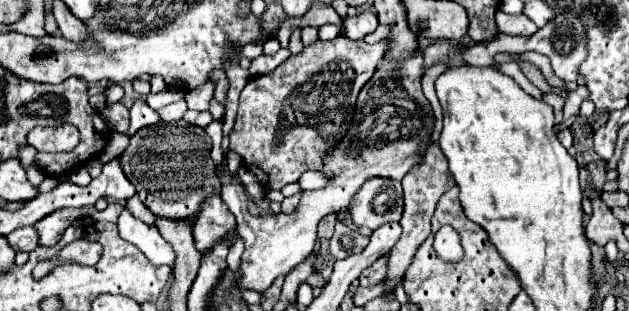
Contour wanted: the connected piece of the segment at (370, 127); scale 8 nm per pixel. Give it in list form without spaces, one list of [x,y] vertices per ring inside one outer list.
[[[414,52],[404,60],[384,58],[376,68],[370,82],[364,84],[358,96],[356,112],[352,118],[352,126],[340,146],[332,156],[324,156],[322,172],[332,178],[332,184],[322,190],[302,192],[300,204],[292,214],[270,214],[270,216],[252,216],[244,206],[244,186],[238,178],[228,170],[226,160],[220,164],[218,178],[222,182],[222,200],[228,204],[230,212],[236,216],[238,234],[244,238],[246,248],[240,262],[240,278],[234,278],[232,290],[256,290],[266,292],[274,278],[288,274],[294,266],[298,266],[316,244],[316,226],[326,214],[338,214],[340,210],[348,212],[352,194],[364,184],[366,178],[386,176],[394,180],[402,180],[406,172],[414,164],[422,160],[422,154],[430,142],[430,134],[434,130],[434,114],[430,102],[422,94],[420,80],[424,72],[424,56],[422,52]]]

